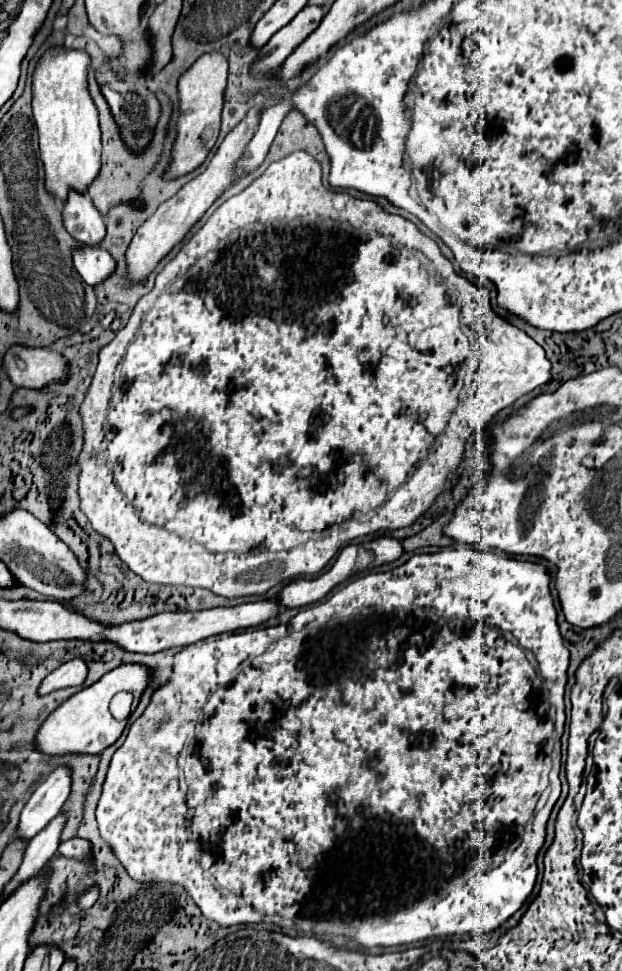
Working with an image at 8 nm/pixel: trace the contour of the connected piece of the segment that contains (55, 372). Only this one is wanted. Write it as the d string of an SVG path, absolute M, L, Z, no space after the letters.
M10 347L2 359L2 369L10 375L10 381L16 387L44 387L46 383L66 379L66 361L60 353L50 351L50 349L36 349L36 347Z

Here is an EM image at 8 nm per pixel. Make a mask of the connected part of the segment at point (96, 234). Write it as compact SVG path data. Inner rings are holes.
M70 189L62 207L62 219L68 233L86 245L98 245L104 235L104 221L100 211L84 197L84 193Z

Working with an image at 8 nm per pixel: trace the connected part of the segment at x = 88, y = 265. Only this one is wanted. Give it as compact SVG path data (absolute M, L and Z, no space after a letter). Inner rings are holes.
M74 247L72 261L82 279L92 287L104 281L116 267L112 255L102 247Z

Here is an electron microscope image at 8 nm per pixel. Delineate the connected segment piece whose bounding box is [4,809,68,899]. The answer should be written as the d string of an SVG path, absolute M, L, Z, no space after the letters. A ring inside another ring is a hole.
M62 809L30 843L28 843L28 849L26 849L26 855L24 855L24 861L18 869L18 875L4 887L4 899L22 883L26 881L28 877L32 877L34 873L38 873L44 863L56 853L58 845L60 845L60 833L66 825L66 819L68 813Z

